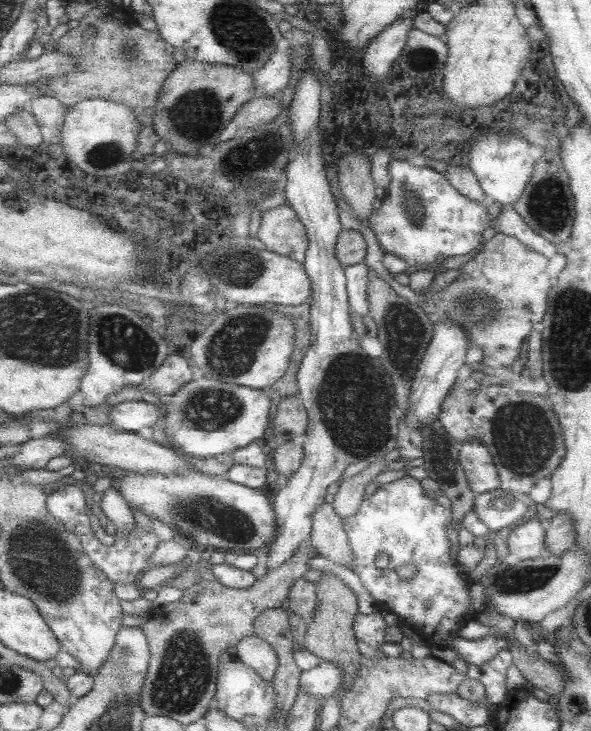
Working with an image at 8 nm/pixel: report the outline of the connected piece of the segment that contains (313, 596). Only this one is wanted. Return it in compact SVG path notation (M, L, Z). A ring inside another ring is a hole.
M299 578L287 600L287 610L309 622L309 620L313 620L317 608L319 608L317 584L309 582L307 578Z

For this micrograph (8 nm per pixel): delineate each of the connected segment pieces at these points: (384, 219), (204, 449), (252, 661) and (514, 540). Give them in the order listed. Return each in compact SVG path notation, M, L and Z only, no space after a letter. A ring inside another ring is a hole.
M391 160L389 174L391 186L385 190L383 208L369 218L369 226L385 254L403 258L407 266L427 266L449 256L471 254L485 244L493 228L487 206L461 194L447 174L429 166L417 168L403 160Z
M207 376L185 384L175 396L163 402L169 404L165 408L165 422L159 426L159 430L165 430L169 446L181 450L183 454L189 454L189 458L195 460L231 454L255 444L257 438L263 438L275 416L275 412L271 410L271 398L265 394L265 390L225 384Z
M249 636L243 642L239 642L239 646L233 652L243 664L255 668L267 682L275 680L279 670L279 654L263 638Z
M527 518L527 522L519 524L509 534L509 552L513 552L521 562L535 560L545 550L545 526L539 524L539 520Z

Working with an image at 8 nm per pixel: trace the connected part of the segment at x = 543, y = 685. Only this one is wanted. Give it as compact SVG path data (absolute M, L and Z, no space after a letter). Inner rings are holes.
M511 644L509 648L515 654L515 668L523 674L525 680L533 682L535 688L543 690L547 696L559 696L563 690L563 674L539 654L529 656L521 644Z

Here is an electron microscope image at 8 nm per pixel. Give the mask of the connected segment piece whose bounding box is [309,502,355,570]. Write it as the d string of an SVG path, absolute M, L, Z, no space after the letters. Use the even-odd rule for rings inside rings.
M331 502L319 506L319 514L315 514L313 538L309 544L313 544L313 548L317 548L319 554L327 560L353 570L351 566L355 558L349 544L349 534L345 530L345 522L337 516Z

